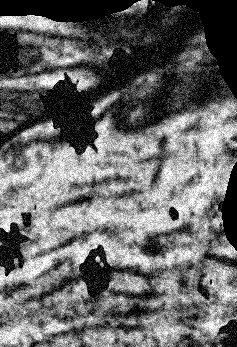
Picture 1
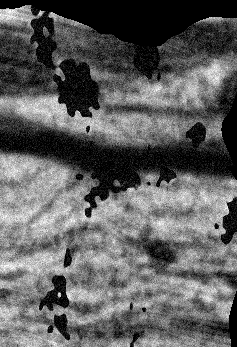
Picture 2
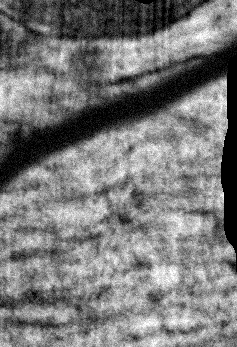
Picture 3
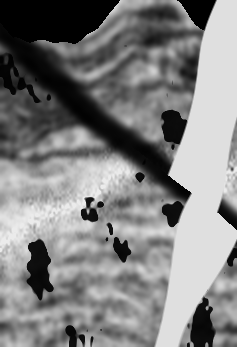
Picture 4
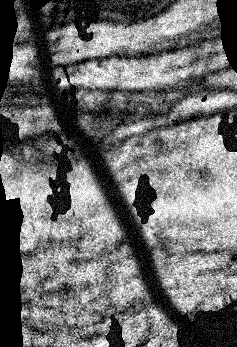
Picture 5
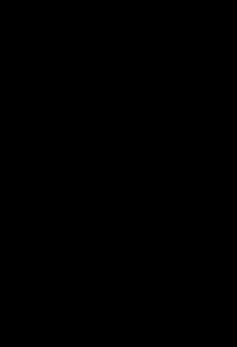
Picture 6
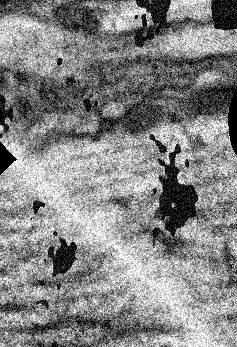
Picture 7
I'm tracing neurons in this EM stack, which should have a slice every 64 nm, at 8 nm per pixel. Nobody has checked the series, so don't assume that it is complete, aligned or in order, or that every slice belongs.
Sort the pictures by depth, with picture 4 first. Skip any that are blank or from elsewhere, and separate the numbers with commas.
4, 1, 2, 7, 3, 5

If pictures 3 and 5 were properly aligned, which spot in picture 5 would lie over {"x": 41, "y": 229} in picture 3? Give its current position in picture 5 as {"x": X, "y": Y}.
{"x": 93, "y": 260}

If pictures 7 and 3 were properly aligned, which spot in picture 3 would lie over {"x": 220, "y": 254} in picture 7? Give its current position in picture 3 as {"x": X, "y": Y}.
{"x": 213, "y": 237}

